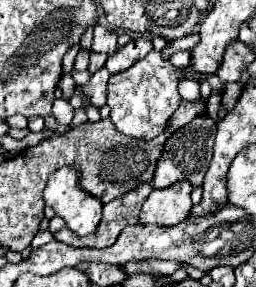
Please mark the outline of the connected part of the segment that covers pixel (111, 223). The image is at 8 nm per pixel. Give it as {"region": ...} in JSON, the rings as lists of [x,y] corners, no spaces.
{"region":[[[143,183],[135,187],[135,191],[129,191],[127,195],[121,195],[119,199],[113,199],[111,203],[103,205],[103,219],[95,233],[87,237],[77,237],[71,229],[63,227],[55,233],[57,241],[63,241],[71,247],[95,247],[95,249],[107,249],[115,243],[117,235],[127,225],[139,223],[139,211],[147,195],[153,191],[151,183]]]}

